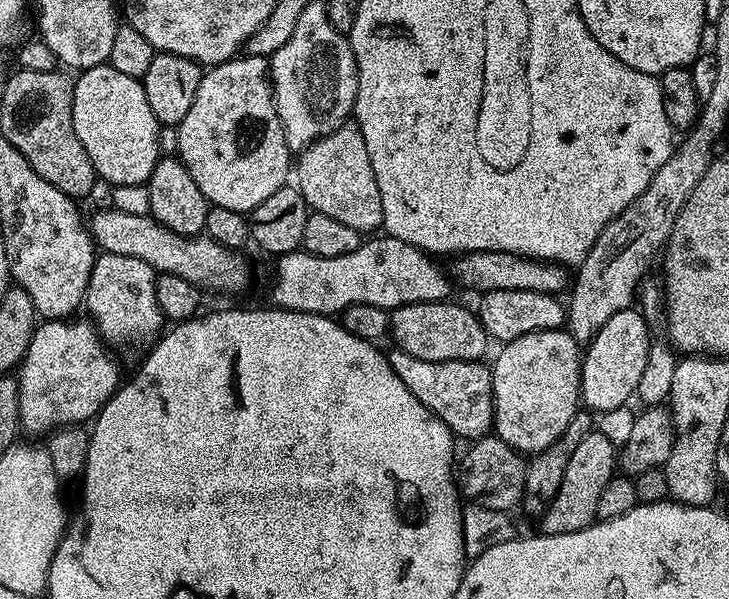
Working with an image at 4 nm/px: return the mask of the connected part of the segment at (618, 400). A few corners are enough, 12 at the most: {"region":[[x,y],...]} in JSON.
{"region":[[622,310],[580,361],[580,399],[599,414],[636,396],[649,321]]}

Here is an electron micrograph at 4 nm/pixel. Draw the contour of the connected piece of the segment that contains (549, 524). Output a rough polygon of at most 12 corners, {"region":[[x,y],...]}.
{"region":[[585,434],[561,488],[539,517],[544,534],[570,534],[596,520],[617,445]]}

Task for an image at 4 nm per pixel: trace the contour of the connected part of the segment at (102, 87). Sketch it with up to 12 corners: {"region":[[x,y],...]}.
{"region":[[108,63],[72,85],[97,177],[147,185],[162,126],[141,81]]}

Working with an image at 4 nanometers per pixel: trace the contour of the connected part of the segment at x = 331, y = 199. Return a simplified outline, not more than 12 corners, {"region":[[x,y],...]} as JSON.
{"region":[[355,123],[299,153],[311,211],[362,234],[383,225],[378,178]]}

